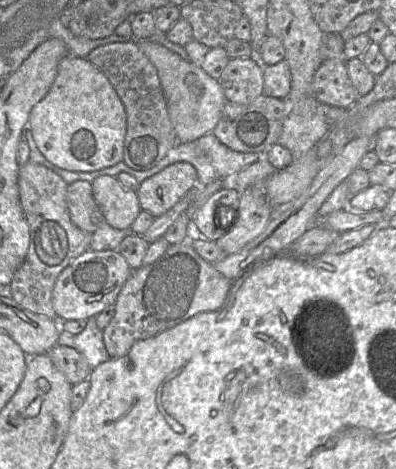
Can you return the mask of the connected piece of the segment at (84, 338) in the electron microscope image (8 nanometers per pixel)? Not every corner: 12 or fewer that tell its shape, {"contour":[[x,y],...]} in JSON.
{"contour":[[96,317],[79,334],[60,332],[91,369],[110,359]]}

